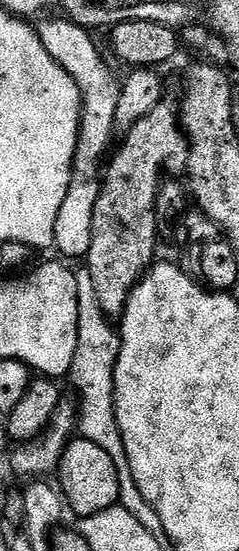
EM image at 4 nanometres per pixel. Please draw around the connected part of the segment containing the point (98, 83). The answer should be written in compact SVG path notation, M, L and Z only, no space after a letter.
M47 17L43 21L37 27L41 45L45 45L49 57L53 57L53 61L61 65L61 69L65 69L69 77L73 77L77 89L83 95L79 144L73 157L69 189L65 193L65 201L61 201L61 213L57 213L57 225L53 229L54 250L60 251L64 260L83 261L89 253L89 241L93 241L93 205L97 205L101 172L109 155L107 145L111 135L116 132L115 117L121 83L118 78L115 80L114 73L107 68L107 63L91 36L94 34L88 28L79 27L66 17Z

